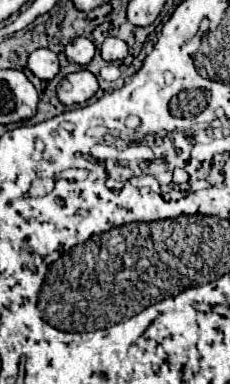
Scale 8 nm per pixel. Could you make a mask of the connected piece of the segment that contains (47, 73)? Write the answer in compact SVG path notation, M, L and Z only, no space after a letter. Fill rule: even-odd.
M38 48L38 50L34 50L30 54L28 68L40 80L52 80L58 74L58 70L60 70L58 56L52 50L48 50L48 48Z

